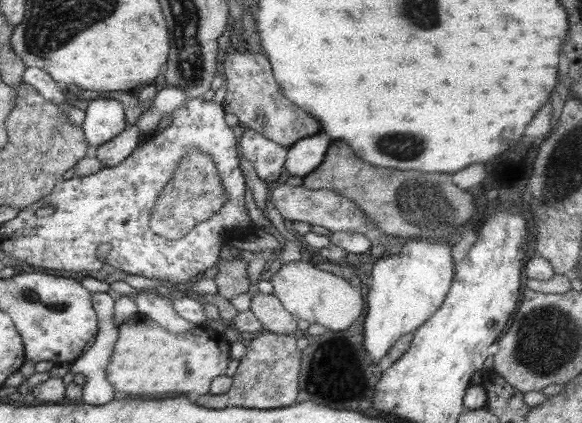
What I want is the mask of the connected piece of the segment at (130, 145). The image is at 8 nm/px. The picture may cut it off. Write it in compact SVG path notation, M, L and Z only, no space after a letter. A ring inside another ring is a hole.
M136 124L130 125L124 133L111 142L103 143L92 151L95 158L103 162L105 167L114 168L121 165L140 146L142 135Z

